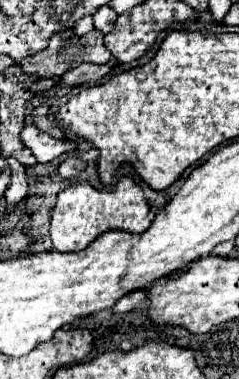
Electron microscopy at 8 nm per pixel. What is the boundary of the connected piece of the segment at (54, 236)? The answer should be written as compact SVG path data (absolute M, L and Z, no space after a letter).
M123 175L115 187L111 189L95 189L89 183L75 183L65 187L51 215L51 241L55 251L71 253L85 249L91 241L95 241L101 233L111 229L123 229L131 233L143 233L151 225L151 207L139 187L139 183L131 175Z

